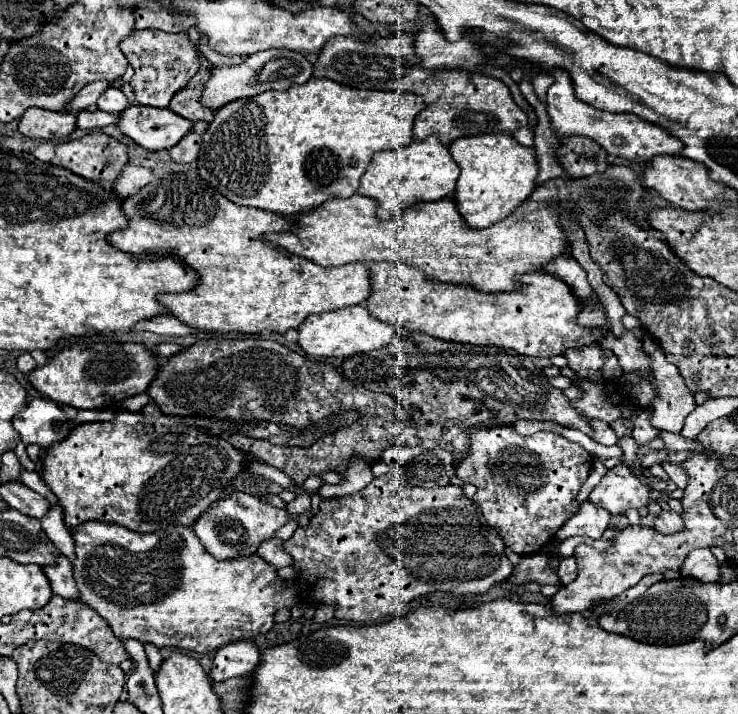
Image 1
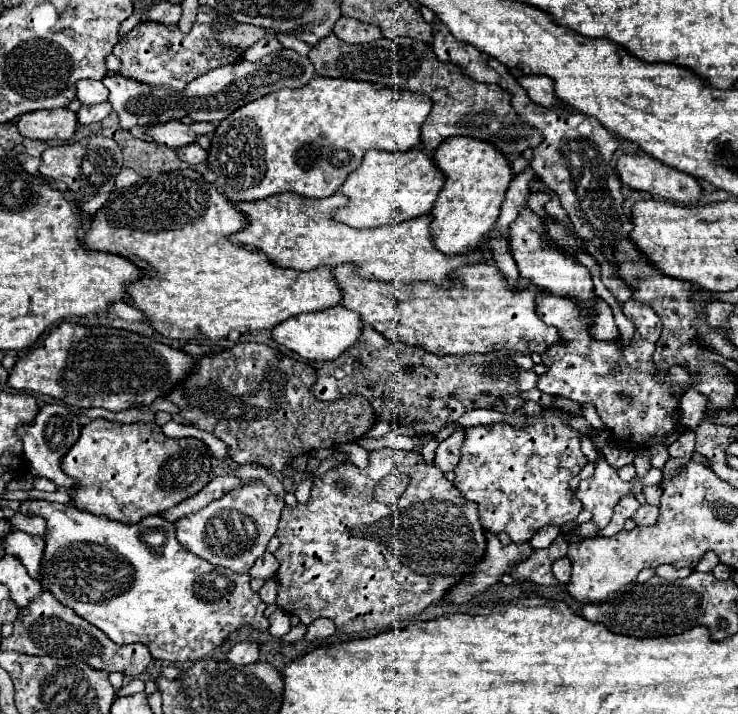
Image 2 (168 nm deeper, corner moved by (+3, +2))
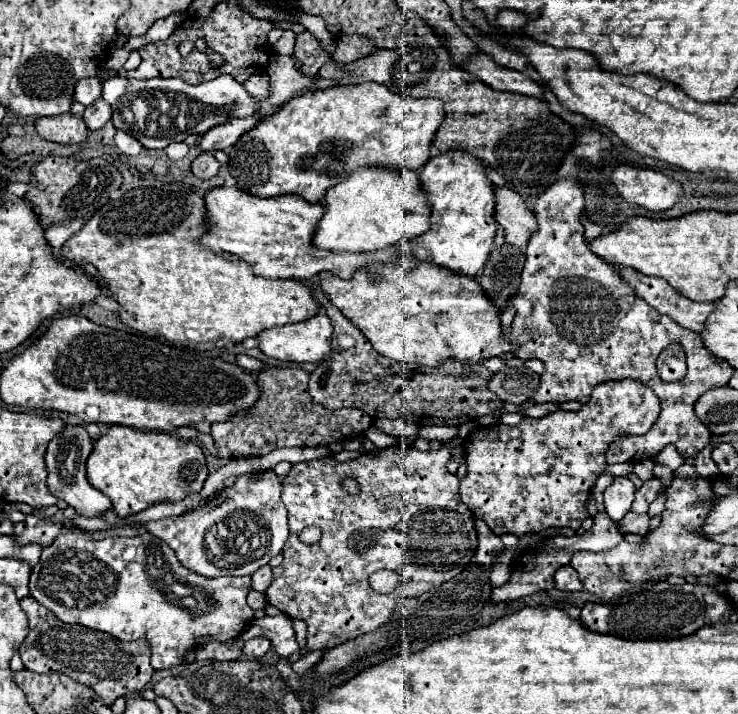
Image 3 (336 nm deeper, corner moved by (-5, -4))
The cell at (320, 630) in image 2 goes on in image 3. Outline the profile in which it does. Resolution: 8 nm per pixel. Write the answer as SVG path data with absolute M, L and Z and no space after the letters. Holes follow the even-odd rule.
M314 650L314 652L308 652L308 656L304 656L304 658L300 658L296 664L292 664L292 668L294 668L294 672L298 674L298 676L304 676L306 674L306 670L310 670L320 658L322 658L322 654L324 654L324 650Z

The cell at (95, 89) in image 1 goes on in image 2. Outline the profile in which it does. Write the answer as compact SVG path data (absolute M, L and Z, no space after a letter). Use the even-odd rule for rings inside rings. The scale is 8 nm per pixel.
M282 48L280 52L264 56L260 62L248 62L240 60L228 66L220 66L214 70L208 70L204 76L192 80L186 90L180 94L168 90L168 88L152 88L138 82L132 82L120 74L110 74L104 78L104 86L110 90L110 104L114 108L120 108L120 124L122 128L130 130L134 126L148 126L152 122L166 122L166 120L180 120L184 116L194 118L196 122L222 122L232 110L258 100L270 92L282 90L282 88L300 88L314 76L314 66L308 60L308 56L300 56L294 50Z

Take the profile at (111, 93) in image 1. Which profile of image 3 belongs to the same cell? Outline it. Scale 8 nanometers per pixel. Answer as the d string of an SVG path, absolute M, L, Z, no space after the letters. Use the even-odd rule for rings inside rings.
M82 78L76 82L76 88L74 88L74 100L88 106L92 104L94 100L100 98L100 92L102 92L102 84L98 78Z

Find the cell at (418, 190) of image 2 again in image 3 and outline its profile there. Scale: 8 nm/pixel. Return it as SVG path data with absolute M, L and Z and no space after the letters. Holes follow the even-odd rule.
M358 168L344 182L332 186L324 194L324 216L320 218L312 244L326 252L378 252L400 240L410 240L426 232L430 208L420 190L416 172L400 172L396 168Z

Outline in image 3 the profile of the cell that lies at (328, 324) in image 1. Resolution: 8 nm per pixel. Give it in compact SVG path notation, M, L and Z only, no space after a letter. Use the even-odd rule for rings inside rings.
M318 312L316 316L312 316L304 322L262 330L256 338L260 342L258 348L268 358L276 358L282 362L320 362L320 360L328 358L330 336L332 336L332 322L328 322L328 316L322 316L322 312Z

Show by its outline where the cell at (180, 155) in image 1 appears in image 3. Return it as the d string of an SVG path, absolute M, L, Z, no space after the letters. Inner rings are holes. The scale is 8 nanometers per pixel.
M202 152L192 162L192 174L196 178L212 178L218 174L218 170L220 170L220 162L214 158L212 152Z

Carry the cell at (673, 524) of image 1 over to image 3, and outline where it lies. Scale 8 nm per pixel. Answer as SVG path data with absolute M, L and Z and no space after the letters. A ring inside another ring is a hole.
M628 512L620 522L616 522L622 534L640 534L640 536L648 532L648 524L650 524L648 514L636 514L636 512Z

